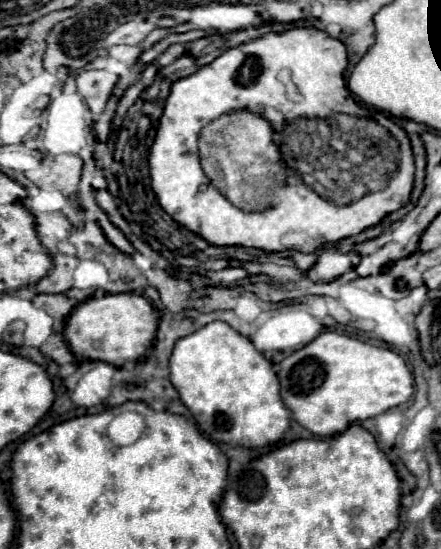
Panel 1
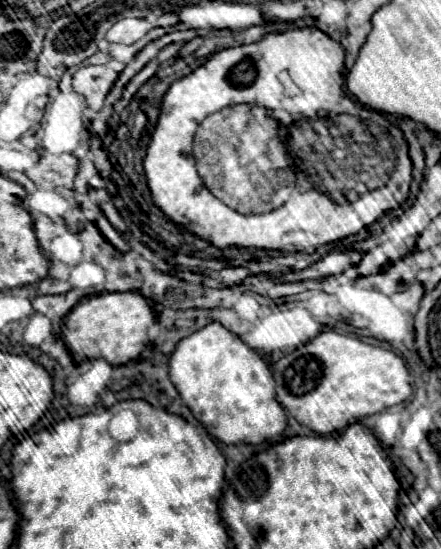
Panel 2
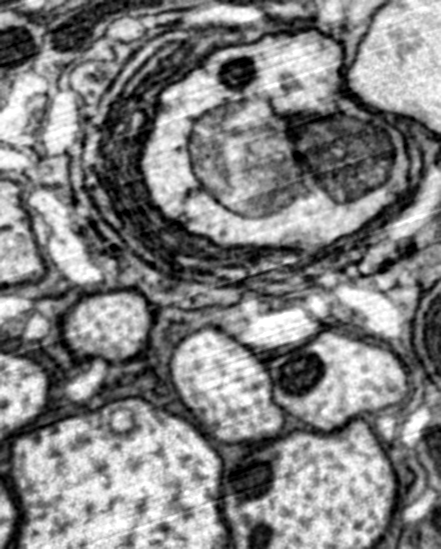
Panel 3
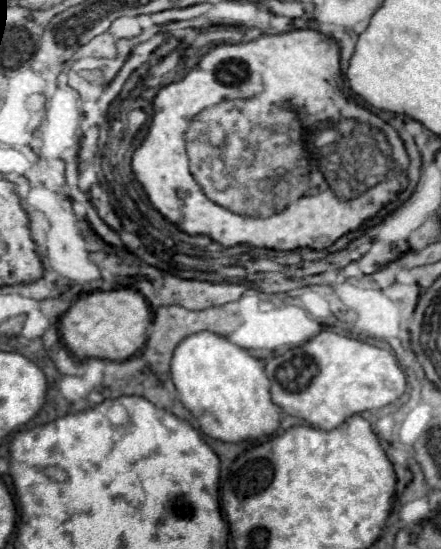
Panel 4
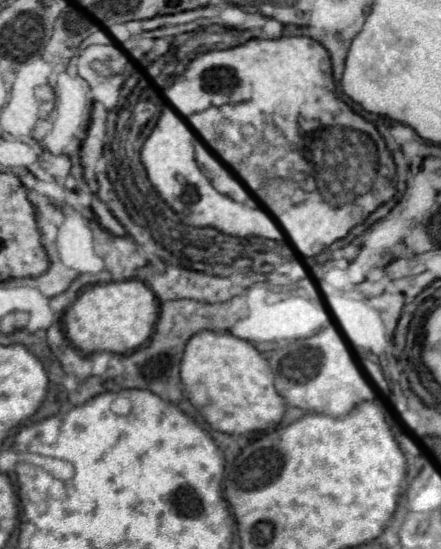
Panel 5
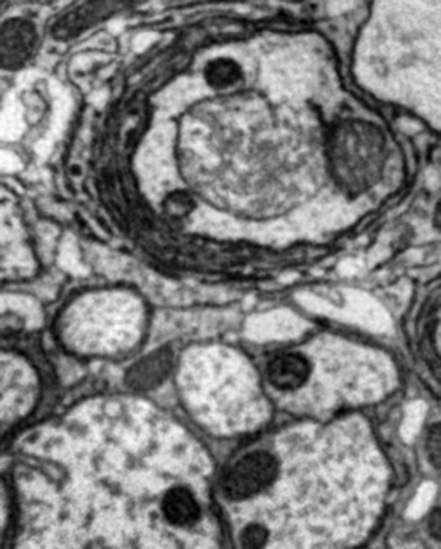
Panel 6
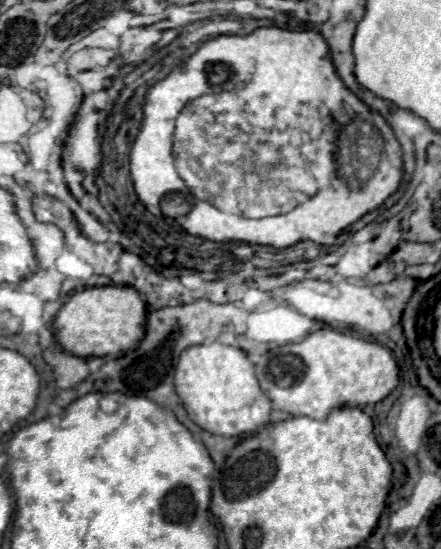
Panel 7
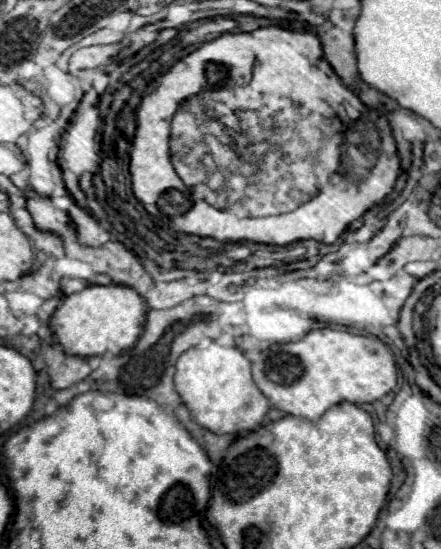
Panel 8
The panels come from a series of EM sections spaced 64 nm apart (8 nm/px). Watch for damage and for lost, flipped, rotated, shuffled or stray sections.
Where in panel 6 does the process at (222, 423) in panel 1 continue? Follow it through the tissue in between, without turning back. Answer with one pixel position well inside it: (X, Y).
(220, 389)

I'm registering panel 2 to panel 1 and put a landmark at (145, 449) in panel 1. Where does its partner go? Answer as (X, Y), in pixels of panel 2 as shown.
(145, 449)

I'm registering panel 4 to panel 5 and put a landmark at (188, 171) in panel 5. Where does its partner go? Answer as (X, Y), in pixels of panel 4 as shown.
(177, 180)

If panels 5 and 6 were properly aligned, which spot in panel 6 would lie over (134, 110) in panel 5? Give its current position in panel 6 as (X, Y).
(124, 119)

